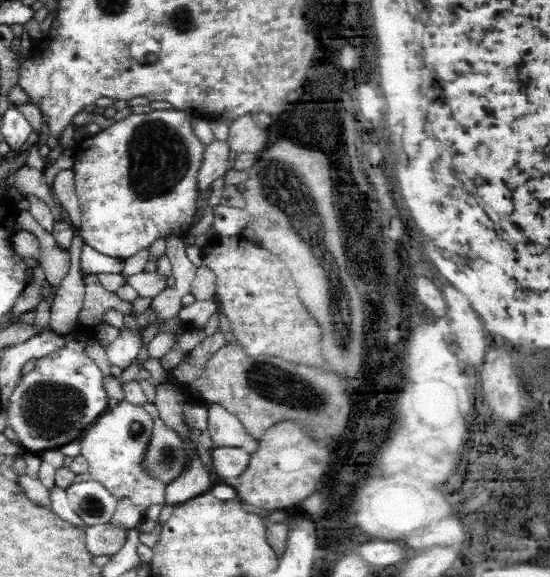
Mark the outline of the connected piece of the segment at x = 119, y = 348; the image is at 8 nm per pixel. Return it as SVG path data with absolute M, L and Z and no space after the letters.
M119 328L118 337L108 346L104 346L108 360L114 366L125 370L138 356L143 342L140 340L138 329Z

